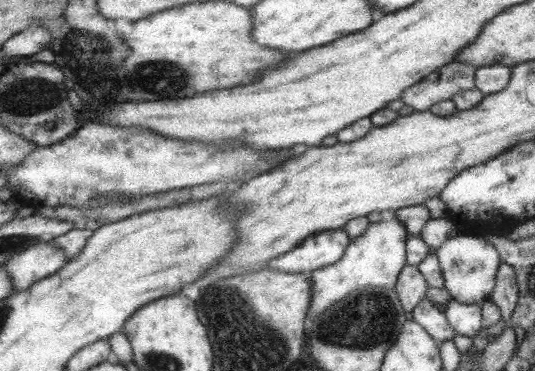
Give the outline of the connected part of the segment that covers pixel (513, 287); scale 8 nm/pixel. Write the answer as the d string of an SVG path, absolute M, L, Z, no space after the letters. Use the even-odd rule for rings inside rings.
M503 262L498 269L492 294L489 296L489 300L500 308L501 318L506 322L510 320L512 311L519 301L516 272L514 271L508 263Z

